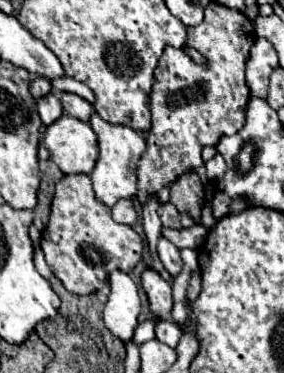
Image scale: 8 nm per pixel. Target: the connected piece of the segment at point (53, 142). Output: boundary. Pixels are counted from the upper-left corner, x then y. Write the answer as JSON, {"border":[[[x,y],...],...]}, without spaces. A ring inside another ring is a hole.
{"border":[[[61,115],[51,123],[43,137],[49,149],[51,161],[65,173],[91,173],[97,161],[97,137],[89,123],[79,121],[71,115]]]}

